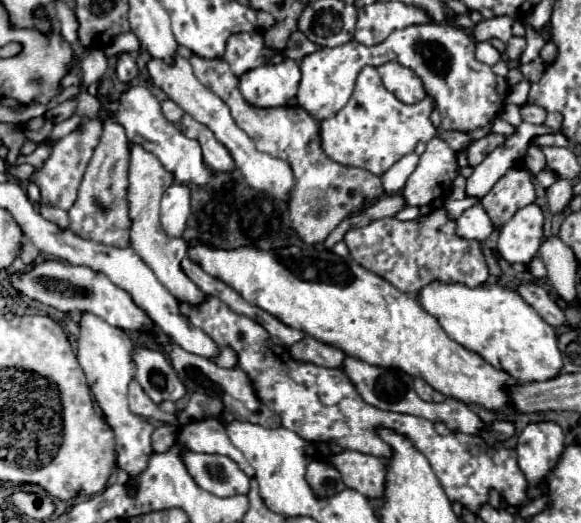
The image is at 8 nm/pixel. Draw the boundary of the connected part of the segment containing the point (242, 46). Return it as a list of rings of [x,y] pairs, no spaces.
[[[254,31],[254,33],[238,33],[238,35],[232,35],[228,39],[228,45],[226,45],[226,53],[224,53],[224,61],[230,63],[232,67],[232,73],[234,75],[242,75],[254,67],[260,67],[266,63],[266,59],[270,55],[274,55],[276,51],[270,51],[266,45],[264,45],[264,39],[262,39],[262,31]]]

